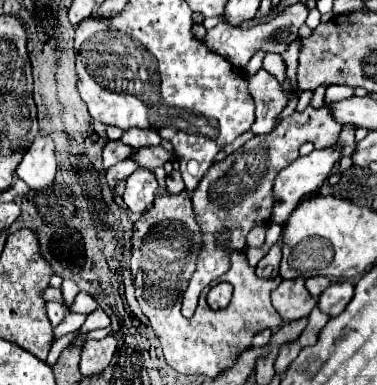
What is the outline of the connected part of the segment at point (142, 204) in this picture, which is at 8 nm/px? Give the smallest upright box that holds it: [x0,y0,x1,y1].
[124,167,156,213]

